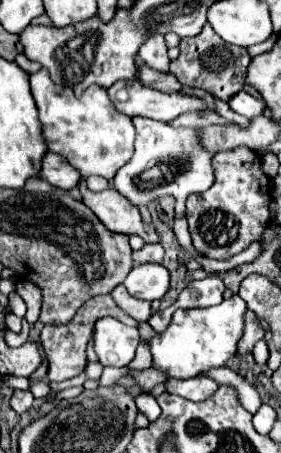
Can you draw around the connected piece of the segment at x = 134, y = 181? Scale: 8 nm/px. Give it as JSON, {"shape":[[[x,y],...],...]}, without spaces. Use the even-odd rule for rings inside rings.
{"shape":[[[133,118],[133,124],[137,128],[137,140],[135,140],[135,154],[133,158],[117,172],[113,186],[117,192],[127,196],[135,206],[147,206],[149,200],[155,200],[159,196],[175,194],[171,190],[181,190],[181,212],[185,212],[185,200],[189,194],[202,193],[213,186],[213,154],[211,152],[201,152],[197,148],[197,128],[181,128],[175,130],[165,122],[155,122],[149,118]],[[159,162],[181,162],[183,170],[173,176],[171,182],[161,184],[159,188],[143,188],[143,182],[139,174],[147,168],[157,166]]]}

